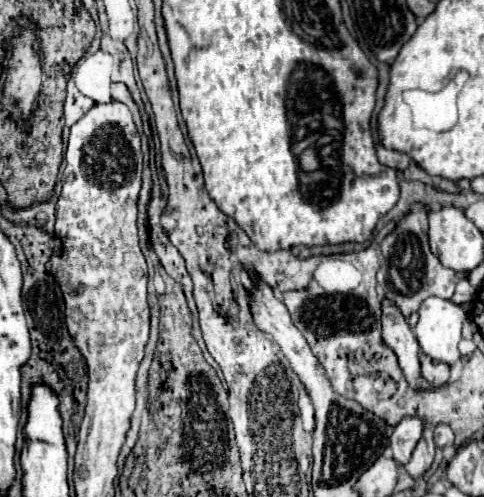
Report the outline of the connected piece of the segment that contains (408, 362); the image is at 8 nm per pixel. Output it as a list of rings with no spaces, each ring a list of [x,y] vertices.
[[[382,301],[382,335],[384,335],[384,343],[392,347],[392,351],[396,353],[408,385],[422,391],[422,387],[418,387],[420,345],[414,333],[410,331],[406,319],[402,317],[402,313],[390,301]]]

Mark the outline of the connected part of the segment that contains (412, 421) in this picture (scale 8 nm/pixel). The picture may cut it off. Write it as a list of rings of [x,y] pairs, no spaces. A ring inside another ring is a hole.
[[[404,417],[404,421],[400,421],[394,427],[388,447],[390,447],[396,463],[406,465],[410,461],[410,455],[416,447],[416,441],[420,439],[422,429],[424,429],[424,421],[420,421],[418,417]]]

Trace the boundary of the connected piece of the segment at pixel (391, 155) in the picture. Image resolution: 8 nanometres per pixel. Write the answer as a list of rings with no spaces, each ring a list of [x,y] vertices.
[[[380,143],[376,145],[376,151],[378,151],[378,161],[386,167],[392,167],[396,171],[406,171],[408,165],[410,165],[410,157],[404,155],[404,153],[398,153],[398,151],[390,151],[390,149],[384,149]]]

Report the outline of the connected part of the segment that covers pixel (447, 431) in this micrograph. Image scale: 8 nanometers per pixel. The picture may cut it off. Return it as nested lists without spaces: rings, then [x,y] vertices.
[[[436,425],[434,427],[434,441],[436,441],[436,447],[446,447],[446,445],[452,445],[454,443],[454,433],[448,425]]]

